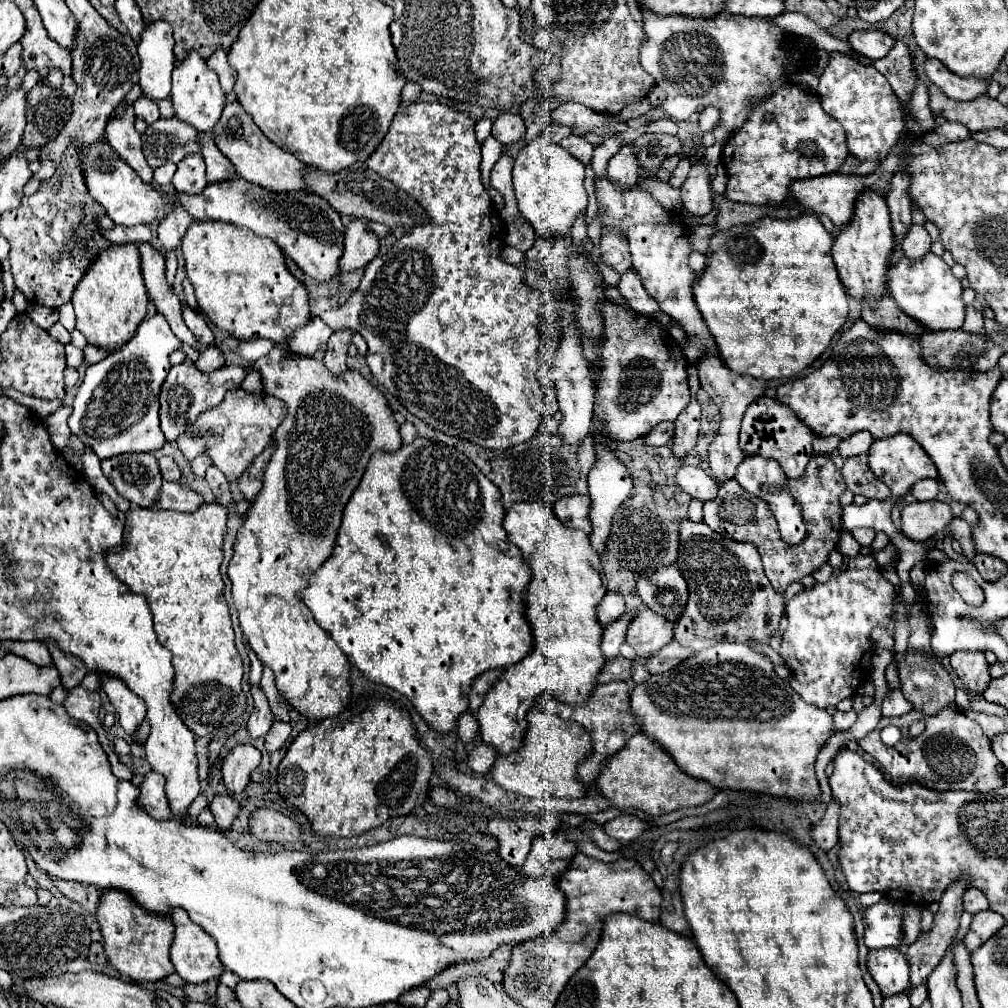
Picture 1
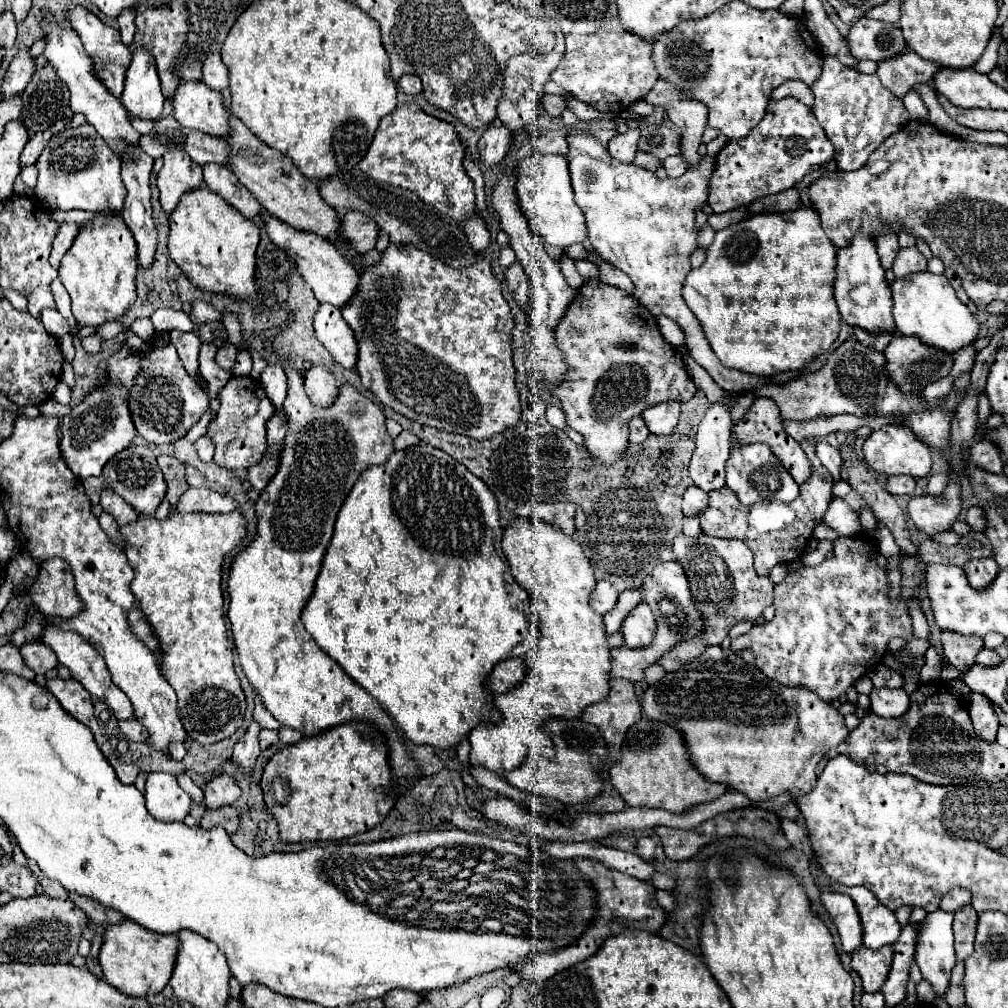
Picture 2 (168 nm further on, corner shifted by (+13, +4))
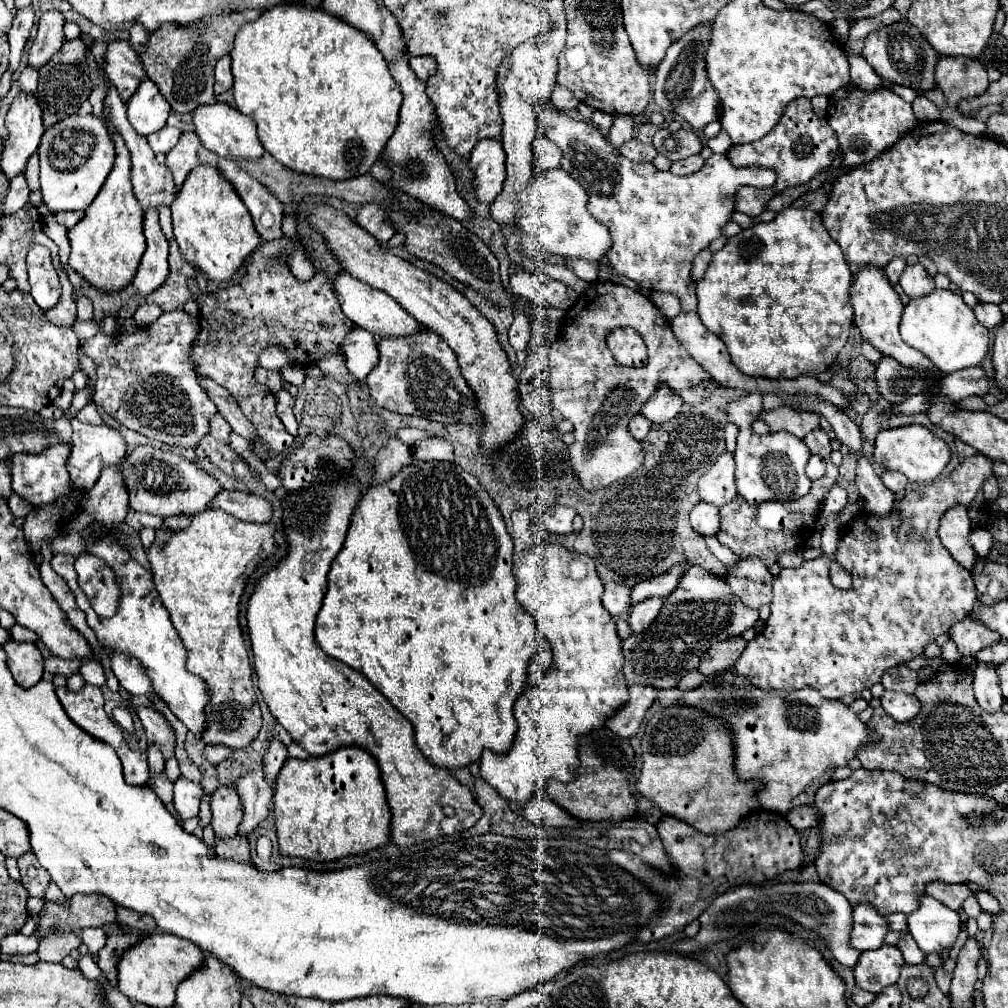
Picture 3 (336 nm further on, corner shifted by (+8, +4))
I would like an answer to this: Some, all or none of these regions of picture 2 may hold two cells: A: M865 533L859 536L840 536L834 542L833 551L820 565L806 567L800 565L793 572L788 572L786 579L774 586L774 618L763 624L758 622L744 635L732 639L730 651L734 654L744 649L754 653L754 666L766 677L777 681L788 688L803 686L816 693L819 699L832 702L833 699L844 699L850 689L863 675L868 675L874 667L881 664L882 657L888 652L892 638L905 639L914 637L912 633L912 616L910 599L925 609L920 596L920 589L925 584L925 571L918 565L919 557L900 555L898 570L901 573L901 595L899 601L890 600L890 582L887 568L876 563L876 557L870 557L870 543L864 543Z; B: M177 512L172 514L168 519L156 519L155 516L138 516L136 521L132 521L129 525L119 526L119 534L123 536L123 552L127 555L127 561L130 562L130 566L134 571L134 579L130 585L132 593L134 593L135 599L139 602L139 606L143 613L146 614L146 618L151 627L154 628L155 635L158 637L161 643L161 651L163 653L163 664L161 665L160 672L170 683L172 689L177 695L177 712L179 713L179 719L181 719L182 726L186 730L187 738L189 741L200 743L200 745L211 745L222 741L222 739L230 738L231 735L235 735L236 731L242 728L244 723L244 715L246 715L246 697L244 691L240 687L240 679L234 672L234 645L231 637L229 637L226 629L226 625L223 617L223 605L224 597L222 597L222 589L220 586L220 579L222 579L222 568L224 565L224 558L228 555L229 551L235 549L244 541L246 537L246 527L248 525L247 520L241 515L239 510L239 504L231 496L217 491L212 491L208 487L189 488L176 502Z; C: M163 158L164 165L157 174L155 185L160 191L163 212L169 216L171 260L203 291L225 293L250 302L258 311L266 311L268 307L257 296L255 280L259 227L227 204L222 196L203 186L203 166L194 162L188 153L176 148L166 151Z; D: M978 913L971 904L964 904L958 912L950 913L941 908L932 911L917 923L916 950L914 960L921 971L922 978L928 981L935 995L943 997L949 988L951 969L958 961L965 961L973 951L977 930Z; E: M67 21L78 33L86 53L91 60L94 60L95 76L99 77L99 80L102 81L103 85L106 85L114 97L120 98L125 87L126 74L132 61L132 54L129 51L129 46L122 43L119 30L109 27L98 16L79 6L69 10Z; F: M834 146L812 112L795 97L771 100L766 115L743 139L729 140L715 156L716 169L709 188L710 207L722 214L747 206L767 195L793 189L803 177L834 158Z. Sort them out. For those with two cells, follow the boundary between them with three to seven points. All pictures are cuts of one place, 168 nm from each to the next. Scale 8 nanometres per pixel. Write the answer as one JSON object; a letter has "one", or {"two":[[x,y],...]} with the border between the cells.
{"A":"one","B":{"two":[[238,510],[231,510],[225,513],[208,513],[203,511],[177,512]]},"C":{"two":[[202,187],[193,188],[188,191],[178,201],[169,215]]},"D":{"two":[[955,913],[952,922],[952,932],[954,938],[954,957],[957,960]]},"E":"one","F":"one"}

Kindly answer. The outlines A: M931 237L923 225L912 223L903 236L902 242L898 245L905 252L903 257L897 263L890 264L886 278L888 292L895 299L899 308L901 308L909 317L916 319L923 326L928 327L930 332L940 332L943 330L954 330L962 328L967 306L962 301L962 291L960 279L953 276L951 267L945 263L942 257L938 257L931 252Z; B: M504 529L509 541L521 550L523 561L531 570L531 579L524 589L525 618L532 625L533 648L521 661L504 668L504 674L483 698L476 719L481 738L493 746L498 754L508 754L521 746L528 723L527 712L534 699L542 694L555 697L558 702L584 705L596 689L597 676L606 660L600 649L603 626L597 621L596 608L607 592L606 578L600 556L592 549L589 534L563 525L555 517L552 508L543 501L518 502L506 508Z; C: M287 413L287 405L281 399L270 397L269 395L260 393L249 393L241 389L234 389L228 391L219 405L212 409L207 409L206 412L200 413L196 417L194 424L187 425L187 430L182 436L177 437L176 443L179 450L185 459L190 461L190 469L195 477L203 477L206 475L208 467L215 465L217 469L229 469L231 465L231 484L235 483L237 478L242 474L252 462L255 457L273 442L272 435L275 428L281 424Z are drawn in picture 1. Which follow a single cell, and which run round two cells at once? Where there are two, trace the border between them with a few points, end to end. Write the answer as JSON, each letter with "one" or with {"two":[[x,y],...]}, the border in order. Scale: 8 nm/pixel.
{"A":{"two":[[929,250],[918,259],[911,259],[905,254]]},"B":"one","C":{"two":[[190,462],[199,454],[204,453],[212,463]]}}

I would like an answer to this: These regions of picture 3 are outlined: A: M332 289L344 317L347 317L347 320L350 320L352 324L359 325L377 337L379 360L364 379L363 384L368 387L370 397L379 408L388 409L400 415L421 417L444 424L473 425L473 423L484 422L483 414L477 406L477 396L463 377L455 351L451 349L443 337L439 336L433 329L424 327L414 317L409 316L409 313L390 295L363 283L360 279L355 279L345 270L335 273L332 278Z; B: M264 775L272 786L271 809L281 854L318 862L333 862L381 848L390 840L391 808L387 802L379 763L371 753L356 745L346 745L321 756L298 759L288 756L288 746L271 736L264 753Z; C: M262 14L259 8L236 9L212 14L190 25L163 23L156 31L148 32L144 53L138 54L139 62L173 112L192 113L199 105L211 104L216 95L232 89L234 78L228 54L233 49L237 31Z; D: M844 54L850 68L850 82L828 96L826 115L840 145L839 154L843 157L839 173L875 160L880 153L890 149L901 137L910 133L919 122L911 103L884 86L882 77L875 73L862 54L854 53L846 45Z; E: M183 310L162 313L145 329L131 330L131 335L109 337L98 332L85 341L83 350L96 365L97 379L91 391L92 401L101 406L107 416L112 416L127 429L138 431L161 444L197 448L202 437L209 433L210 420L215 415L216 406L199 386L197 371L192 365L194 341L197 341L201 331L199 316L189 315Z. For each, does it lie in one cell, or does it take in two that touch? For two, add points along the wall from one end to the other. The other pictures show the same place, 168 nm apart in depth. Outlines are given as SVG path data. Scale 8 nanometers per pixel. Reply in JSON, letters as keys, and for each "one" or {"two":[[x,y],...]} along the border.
{"A":{"two":[[424,327],[405,335],[385,337],[379,335],[377,337]]},"B":{"two":[[288,756],[275,776],[273,786]]},"C":{"two":[[227,54],[213,67],[213,91],[216,94]]},"D":{"two":[[850,82],[863,89],[871,89],[876,85],[882,85]]},"E":"one"}

